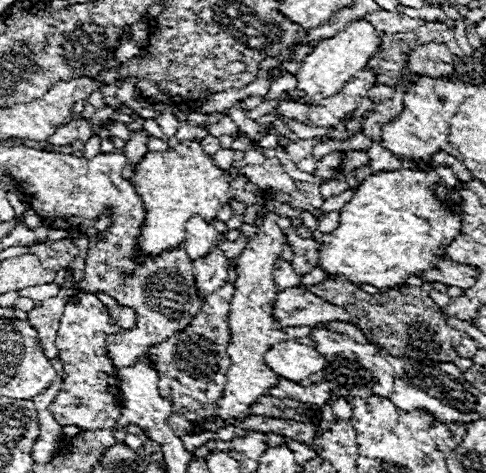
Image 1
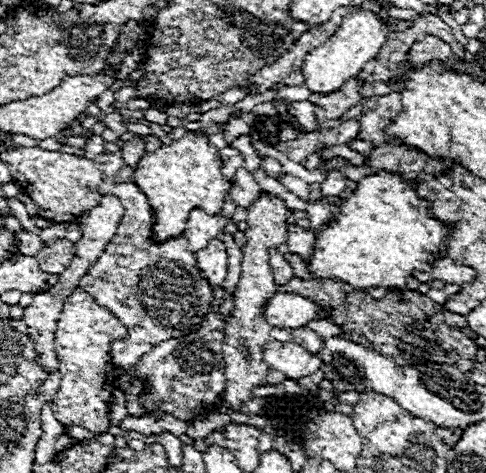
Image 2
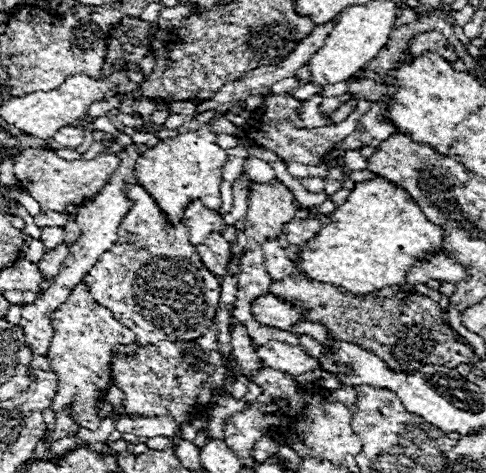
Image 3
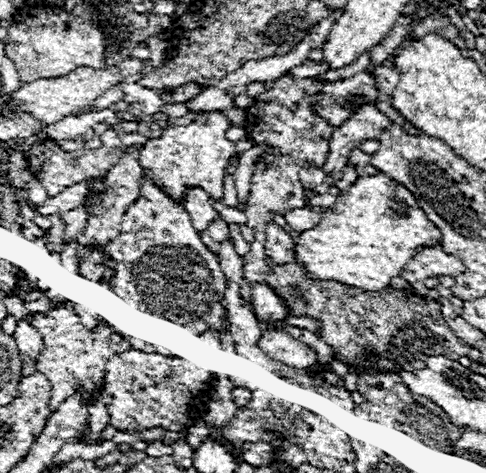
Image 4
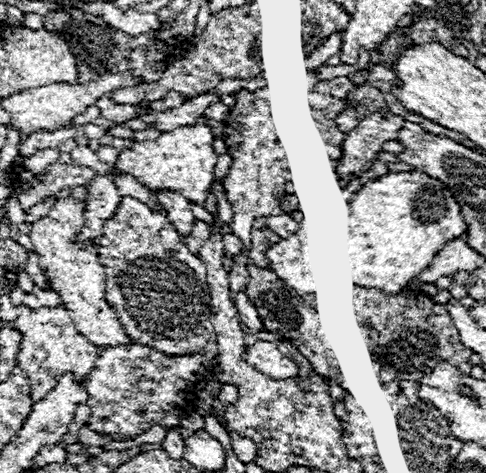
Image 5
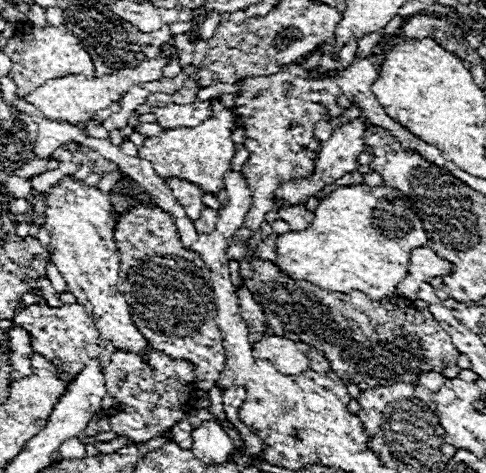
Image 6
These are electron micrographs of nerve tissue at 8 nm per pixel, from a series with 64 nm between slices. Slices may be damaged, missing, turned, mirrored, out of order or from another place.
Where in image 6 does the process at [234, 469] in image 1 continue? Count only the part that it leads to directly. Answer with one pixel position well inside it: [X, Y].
[210, 443]

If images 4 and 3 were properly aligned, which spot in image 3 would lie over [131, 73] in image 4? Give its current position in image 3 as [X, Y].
[126, 83]

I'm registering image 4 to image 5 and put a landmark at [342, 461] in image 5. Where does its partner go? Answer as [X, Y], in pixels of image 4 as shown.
[351, 465]

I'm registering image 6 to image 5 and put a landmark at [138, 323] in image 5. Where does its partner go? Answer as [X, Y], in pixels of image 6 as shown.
[144, 321]

